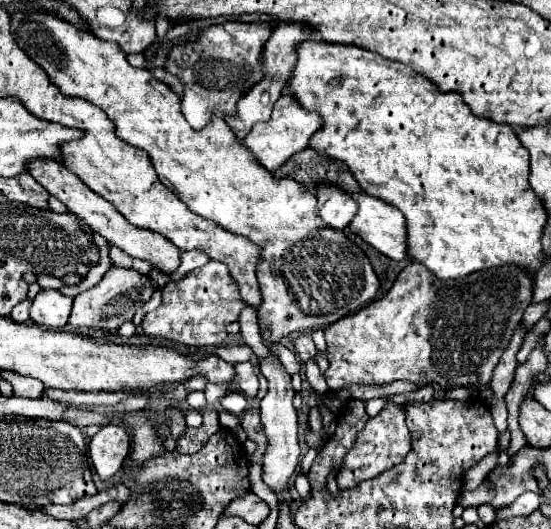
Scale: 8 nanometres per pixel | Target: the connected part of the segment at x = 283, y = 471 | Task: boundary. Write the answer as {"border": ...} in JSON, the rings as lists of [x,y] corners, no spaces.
{"border":[[[272,353],[268,357],[258,359],[258,373],[262,373],[268,379],[268,393],[260,403],[260,415],[262,425],[268,437],[268,451],[264,455],[264,473],[262,481],[274,491],[280,493],[288,487],[290,477],[294,475],[298,463],[300,463],[300,445],[298,445],[298,423],[296,423],[296,409],[292,405],[294,389],[290,385],[290,375],[286,373],[284,365],[280,363],[278,355]]]}

